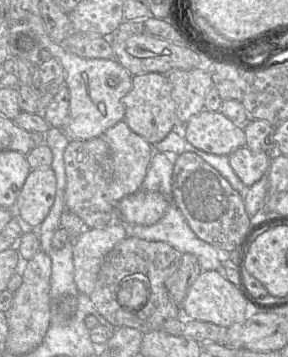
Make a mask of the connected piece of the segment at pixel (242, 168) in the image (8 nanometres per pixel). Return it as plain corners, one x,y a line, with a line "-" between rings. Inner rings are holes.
247,146
238,148
228,156
232,169
248,187
267,174
272,160
271,154
253,151

